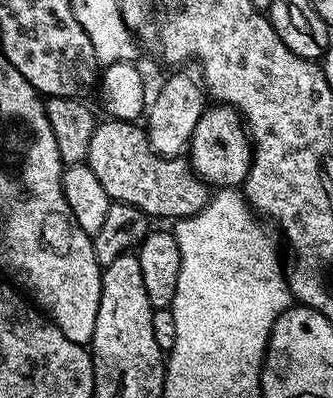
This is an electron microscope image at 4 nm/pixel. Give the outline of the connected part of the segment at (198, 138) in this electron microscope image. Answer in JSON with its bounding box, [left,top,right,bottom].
[189,104,252,188]

